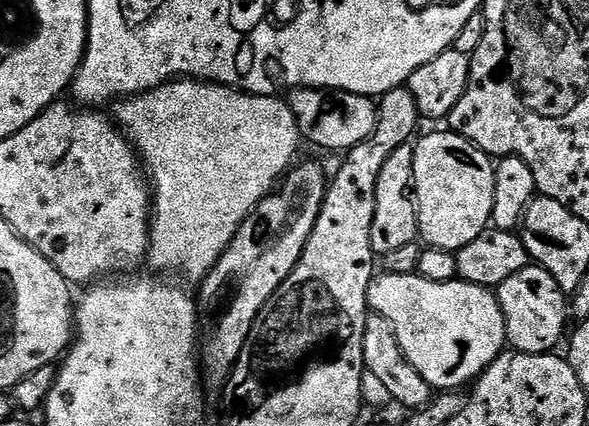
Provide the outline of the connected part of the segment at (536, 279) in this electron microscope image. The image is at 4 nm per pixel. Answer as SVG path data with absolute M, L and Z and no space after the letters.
M529 266L518 270L518 274L510 274L510 278L506 278L506 282L495 289L495 294L506 322L507 343L515 351L549 354L560 339L565 339L564 327L570 321L570 300L558 286L558 282L550 278L546 269Z

